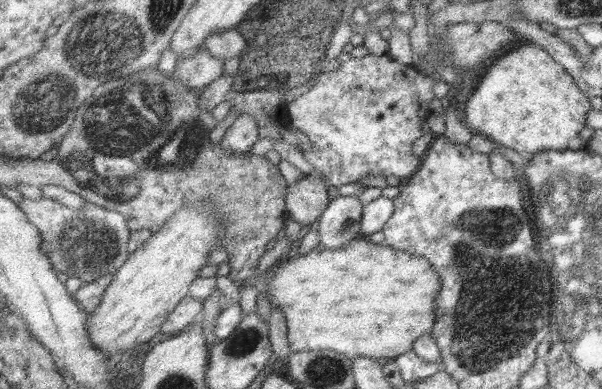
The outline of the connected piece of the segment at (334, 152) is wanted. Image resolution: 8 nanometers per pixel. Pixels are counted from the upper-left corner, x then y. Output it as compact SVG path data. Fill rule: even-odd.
M368 54L339 64L337 71L320 73L313 87L285 107L290 124L310 141L310 149L302 151L304 159L312 165L309 175L322 175L326 183L335 188L354 183L364 175L394 175L408 179L420 165L421 157L416 157L411 147L415 140L423 140L420 125L430 117L428 105L434 97L434 81L421 75L414 65L401 65L386 54L380 57Z

